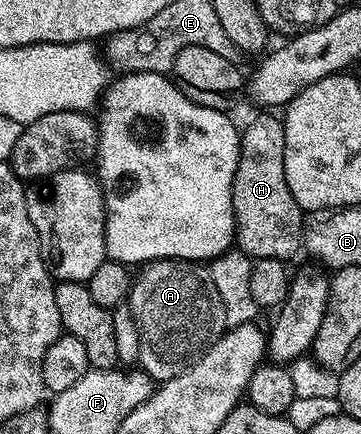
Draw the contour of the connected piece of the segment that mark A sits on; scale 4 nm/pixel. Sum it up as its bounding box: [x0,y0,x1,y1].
[129,260,227,382]

